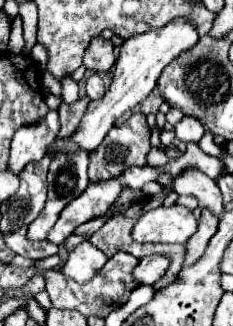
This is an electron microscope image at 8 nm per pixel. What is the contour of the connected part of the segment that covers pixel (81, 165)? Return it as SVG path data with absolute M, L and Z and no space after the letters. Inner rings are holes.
M67 154L67 158L55 158L51 162L47 176L49 196L41 214L27 226L27 240L45 240L47 230L57 222L63 206L87 188L87 162L87 154Z

